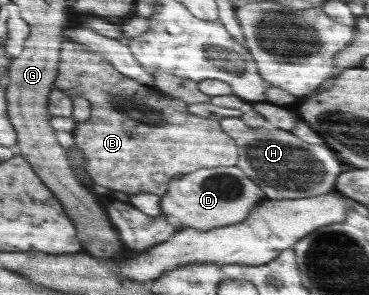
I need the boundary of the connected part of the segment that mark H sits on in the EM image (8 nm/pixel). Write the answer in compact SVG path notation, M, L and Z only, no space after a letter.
M241 117L222 118L220 126L236 142L246 146L246 156L238 156L235 164L272 200L296 200L323 195L335 190L338 175L346 168L326 146L314 146L296 138L286 130L252 130Z

